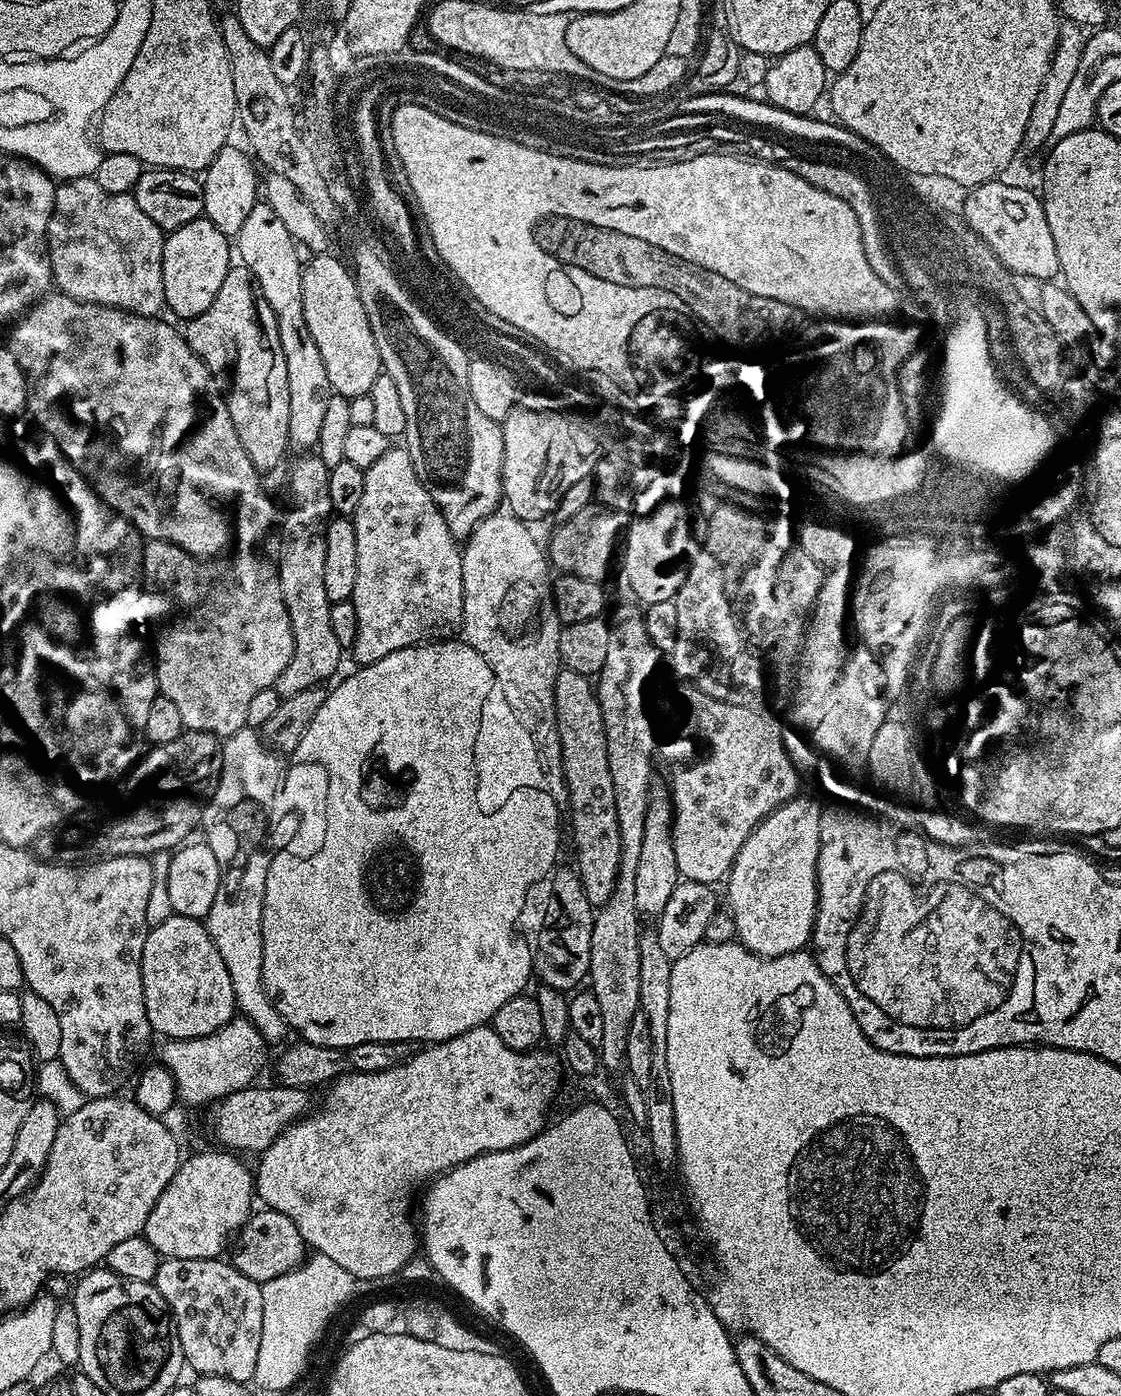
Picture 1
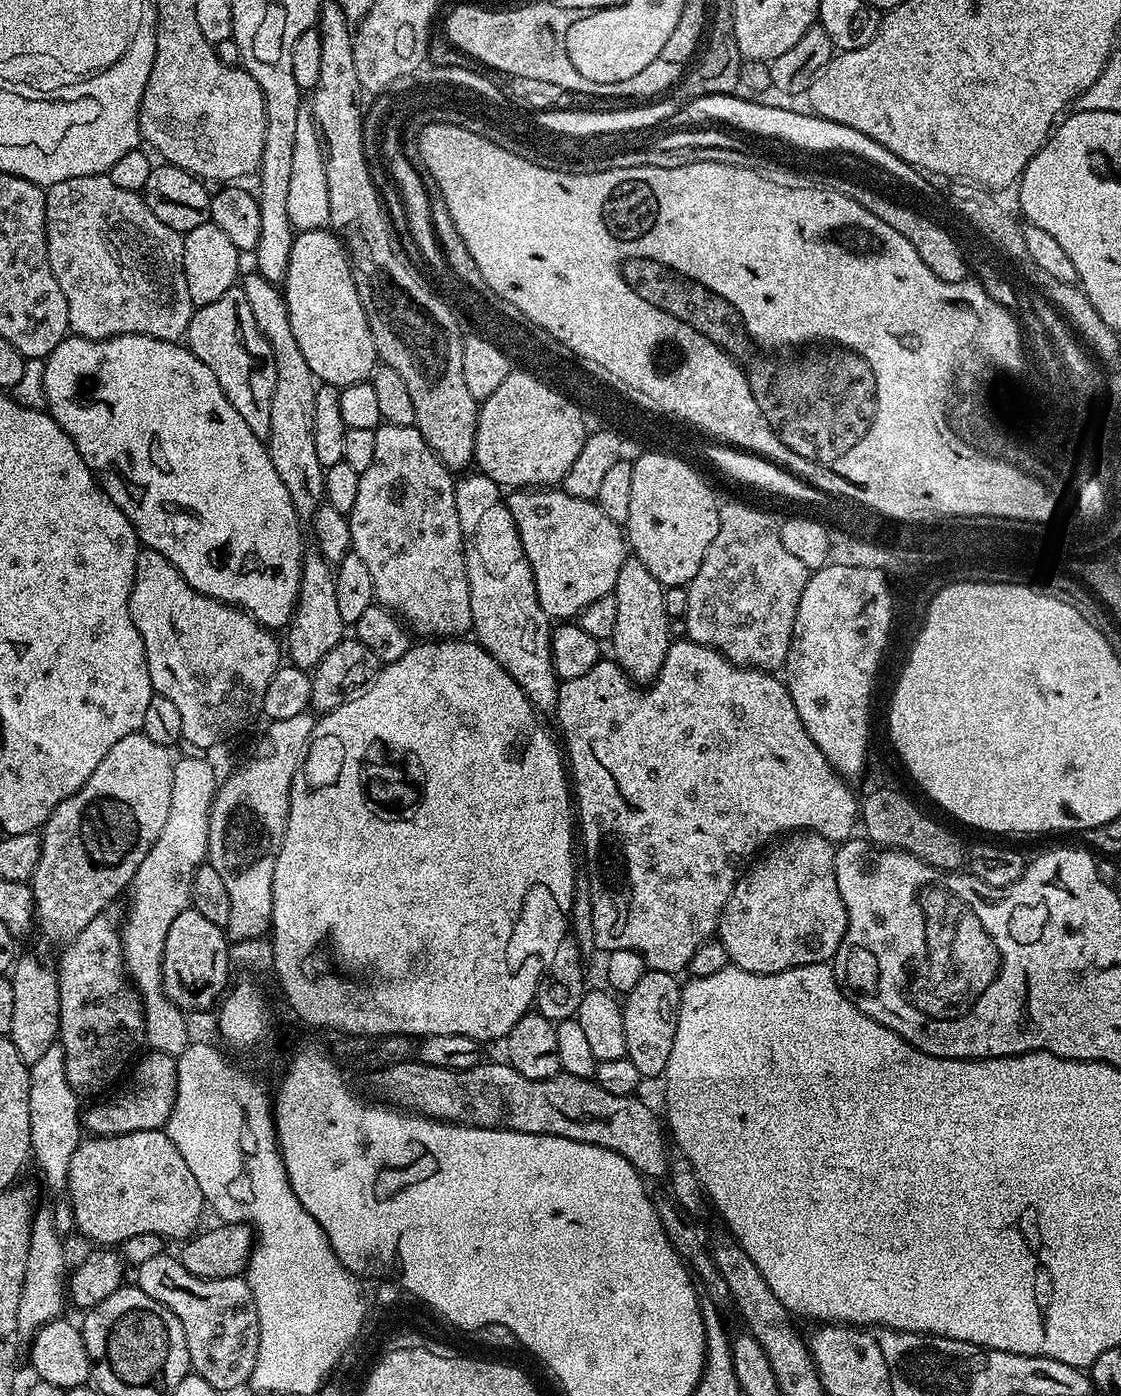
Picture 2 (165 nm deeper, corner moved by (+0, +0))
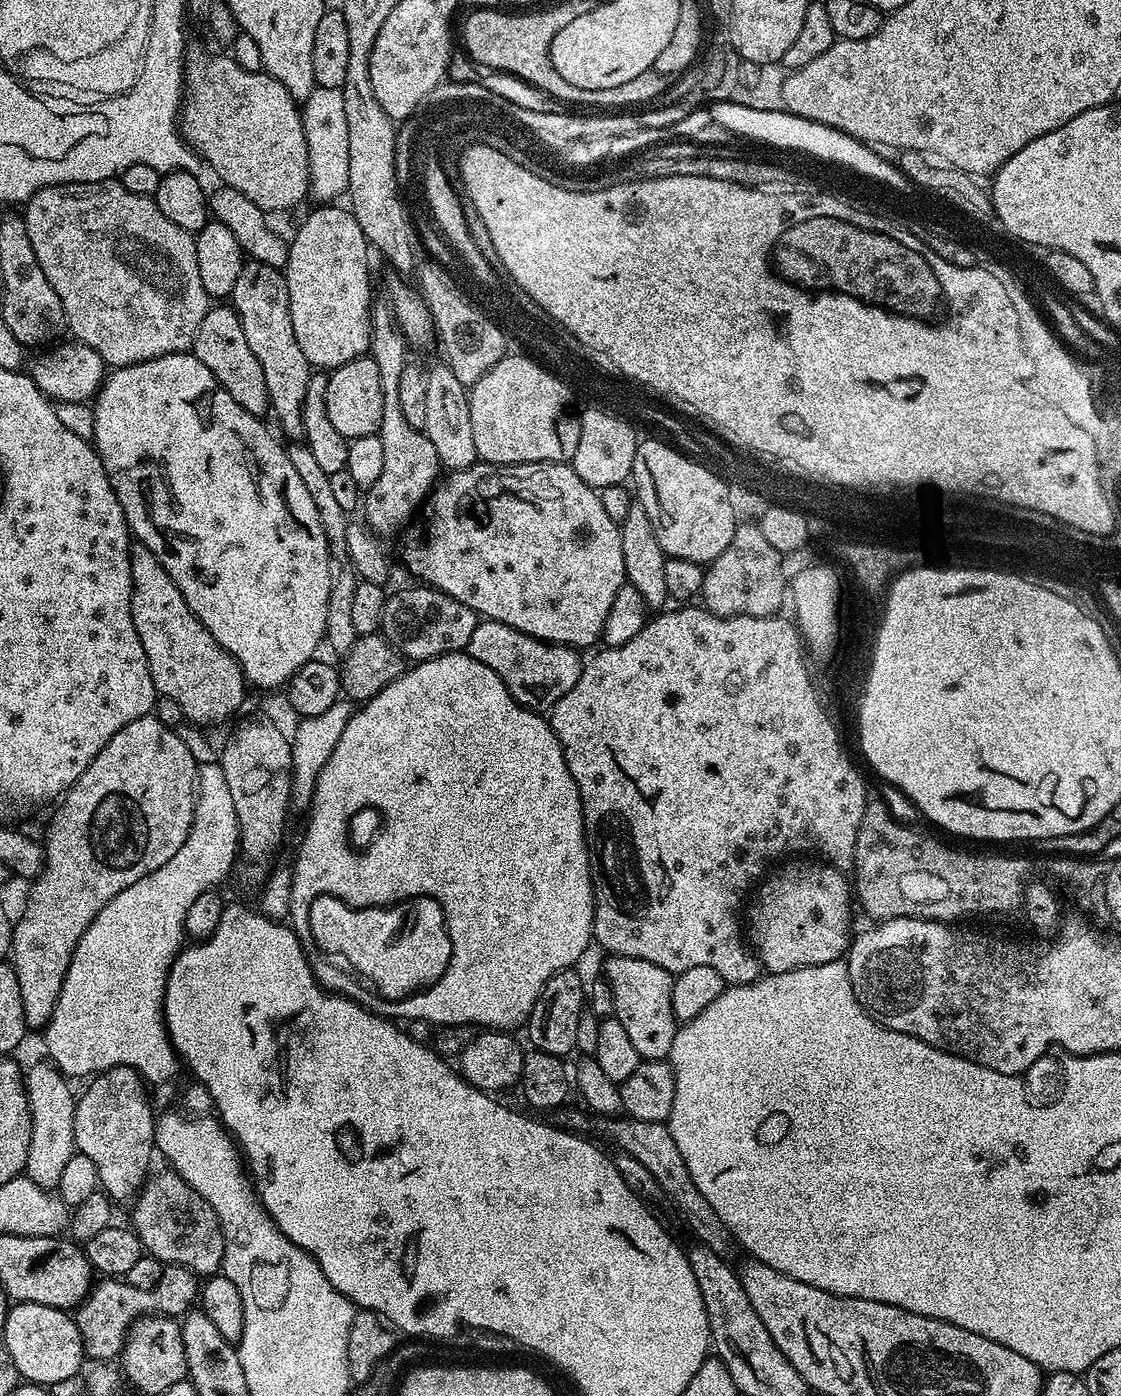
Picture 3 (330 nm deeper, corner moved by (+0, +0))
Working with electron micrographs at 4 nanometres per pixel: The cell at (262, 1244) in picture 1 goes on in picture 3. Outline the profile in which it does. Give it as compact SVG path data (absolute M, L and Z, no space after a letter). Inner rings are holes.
M181 1264L163 1265L158 1282L150 1286L150 1290L138 1290L138 1286L130 1286L124 1278L104 1278L93 1283L92 1291L74 1312L76 1325L82 1334L85 1357L115 1361L123 1353L124 1342L128 1339L128 1329L140 1317L180 1318L195 1305L192 1304L195 1300L197 1303L198 1277Z

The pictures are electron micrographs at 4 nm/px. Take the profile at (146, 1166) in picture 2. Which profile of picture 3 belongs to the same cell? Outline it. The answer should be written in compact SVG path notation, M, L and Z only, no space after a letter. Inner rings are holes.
M175 1170L160 1172L144 1184L132 1208L130 1227L140 1239L141 1249L161 1265L181 1264L200 1278L211 1278L224 1263L224 1235L214 1206L198 1194Z

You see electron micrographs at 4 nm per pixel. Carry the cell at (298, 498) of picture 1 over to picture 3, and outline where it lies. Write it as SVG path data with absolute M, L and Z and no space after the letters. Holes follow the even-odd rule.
M248 260L242 266L242 274L238 274L238 282L234 282L230 306L239 314L246 343L254 358L258 358L258 366L262 366L269 409L274 416L276 412L276 420L289 436L289 441L303 441L302 402L306 400L306 386L310 386L314 369L306 354L302 354L298 338L294 338L294 322L290 322L290 294L283 271L266 266L266 262Z

